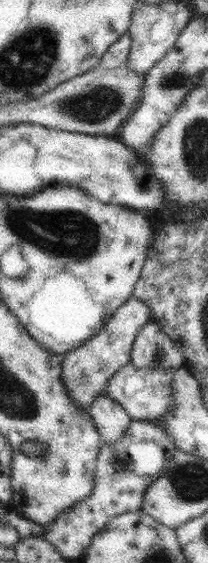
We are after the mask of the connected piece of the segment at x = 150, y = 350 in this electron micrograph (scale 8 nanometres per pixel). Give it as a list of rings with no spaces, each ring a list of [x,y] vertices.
[[[156,322],[144,324],[138,334],[131,350],[130,362],[134,367],[178,369],[186,364],[171,337]]]

